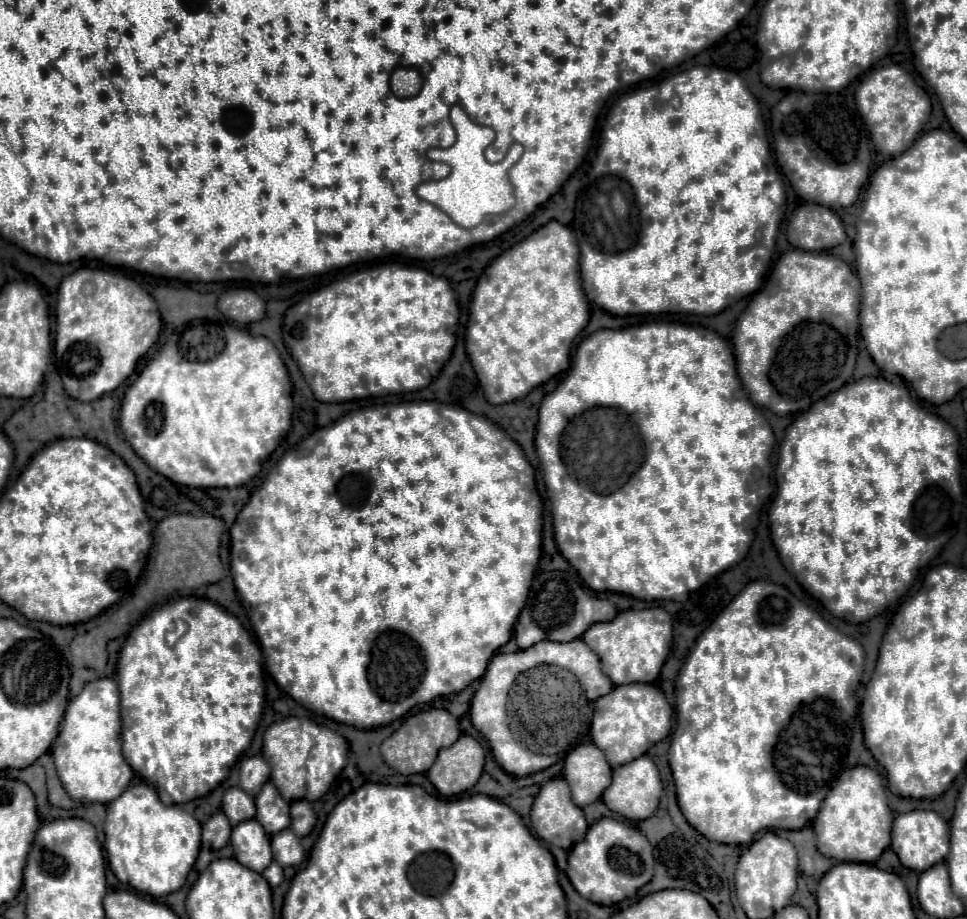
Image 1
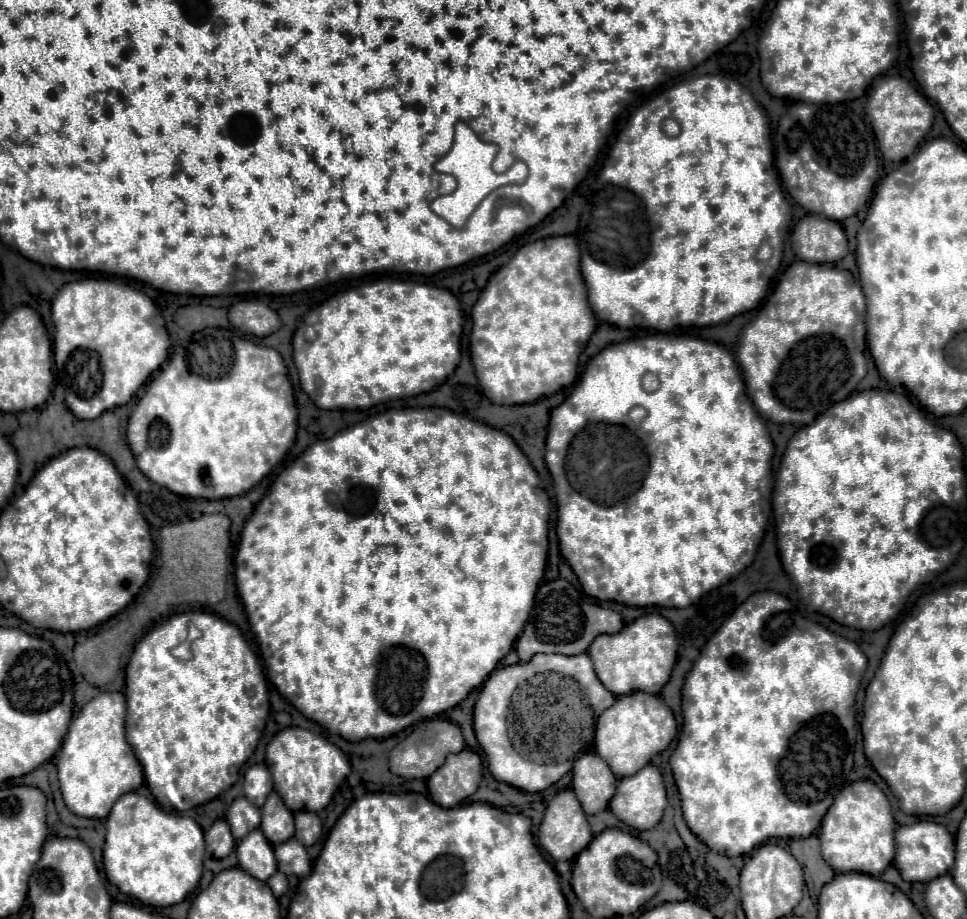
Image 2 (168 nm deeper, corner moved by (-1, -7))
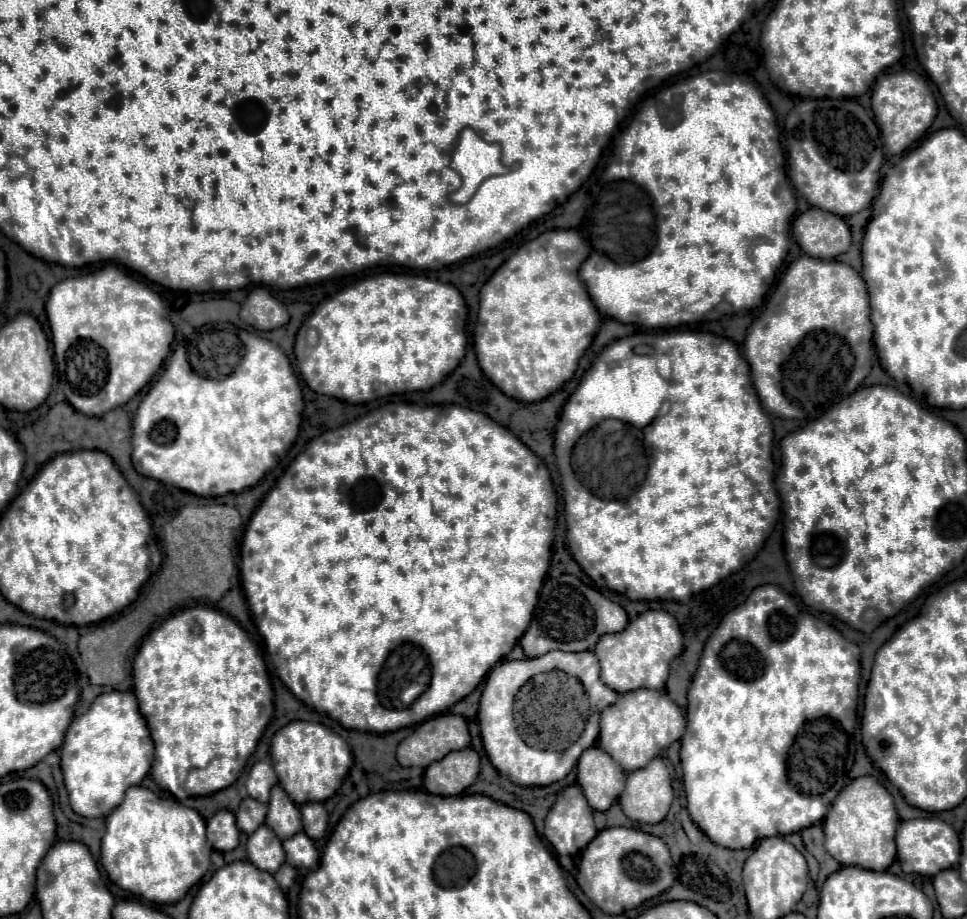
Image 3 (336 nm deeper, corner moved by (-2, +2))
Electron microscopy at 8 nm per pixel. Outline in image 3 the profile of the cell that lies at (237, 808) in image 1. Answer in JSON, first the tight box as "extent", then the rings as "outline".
{"extent":[236,799,268,833],"outline":[[[244,799],[240,803],[240,809],[236,811],[236,825],[240,831],[244,833],[252,833],[256,831],[256,827],[260,827],[266,819],[266,811],[268,811],[268,805],[264,803],[256,803],[256,799]]]}

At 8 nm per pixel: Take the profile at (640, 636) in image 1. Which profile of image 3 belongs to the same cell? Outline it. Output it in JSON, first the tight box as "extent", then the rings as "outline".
{"extent":[594,611,684,693],"outline":[[[646,611],[620,633],[602,635],[594,653],[602,667],[602,679],[616,693],[628,693],[640,687],[664,689],[670,661],[682,653],[684,641],[676,619],[666,611]]]}

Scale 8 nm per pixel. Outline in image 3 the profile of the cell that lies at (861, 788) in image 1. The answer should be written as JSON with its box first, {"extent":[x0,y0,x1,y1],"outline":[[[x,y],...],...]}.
{"extent":[822,777,898,871],"outline":[[[858,777],[848,787],[844,787],[844,791],[840,791],[840,795],[834,799],[822,827],[826,835],[826,851],[840,865],[886,871],[896,857],[894,835],[898,827],[898,815],[892,795],[874,777]]]}

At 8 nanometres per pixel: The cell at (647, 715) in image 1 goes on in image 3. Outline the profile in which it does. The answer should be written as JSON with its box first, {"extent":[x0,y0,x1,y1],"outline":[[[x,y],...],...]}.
{"extent":[598,689,686,771],"outline":[[[636,689],[618,697],[618,701],[600,715],[598,745],[612,755],[612,759],[624,771],[636,771],[646,767],[666,747],[682,737],[686,729],[686,717],[680,707],[664,693],[654,689]]]}

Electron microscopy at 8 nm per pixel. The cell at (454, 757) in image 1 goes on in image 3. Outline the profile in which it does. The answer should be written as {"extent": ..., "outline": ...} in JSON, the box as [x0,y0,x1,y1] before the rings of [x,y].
{"extent":[424,747,480,795],"outline":[[[468,747],[452,751],[424,771],[424,787],[432,795],[462,795],[478,777],[480,757]]]}

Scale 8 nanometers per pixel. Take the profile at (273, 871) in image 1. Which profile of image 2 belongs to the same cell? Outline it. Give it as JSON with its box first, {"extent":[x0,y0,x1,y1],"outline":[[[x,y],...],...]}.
{"extent":[267,872,287,898],"outline":[[[275,872],[275,876],[271,876],[271,880],[267,880],[267,884],[275,892],[277,898],[287,890],[287,878],[283,876],[283,872]]]}

